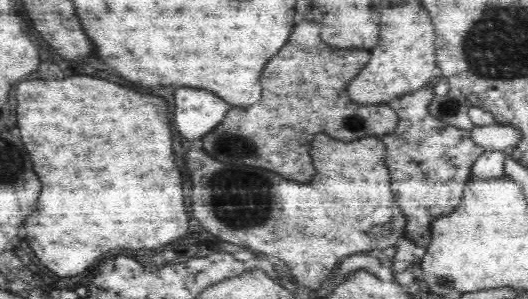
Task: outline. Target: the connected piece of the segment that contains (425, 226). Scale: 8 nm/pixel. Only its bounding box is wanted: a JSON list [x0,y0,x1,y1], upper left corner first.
[379,83,486,252]

